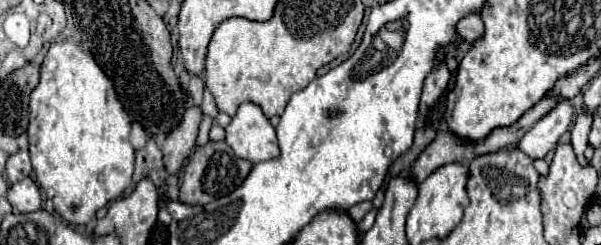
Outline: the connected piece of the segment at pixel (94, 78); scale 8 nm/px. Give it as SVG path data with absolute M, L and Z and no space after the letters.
M73 40L51 44L29 108L27 134L37 184L65 222L87 226L97 210L117 200L131 184L135 152L129 144L129 114L117 102L113 82Z

